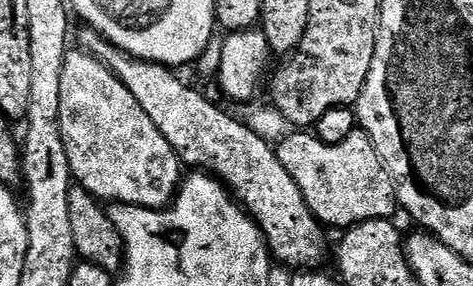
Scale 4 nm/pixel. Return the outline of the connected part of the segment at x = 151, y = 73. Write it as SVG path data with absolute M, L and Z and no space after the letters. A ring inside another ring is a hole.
M89 34L83 48L88 55L99 60L125 84L127 90L135 96L135 102L139 102L139 106L147 114L147 118L155 122L159 134L163 134L163 138L171 142L171 150L175 150L175 154L186 169L200 170L225 185L234 201L240 204L245 213L260 226L261 233L265 235L265 245L269 248L270 257L278 265L290 270L317 270L322 267L320 264L325 260L326 229L307 206L299 186L295 186L295 178L291 178L291 174L283 170L283 162L279 162L277 149L270 141L259 138L246 123L241 121L240 124L239 121L227 116L221 109L211 104L203 93L188 88L172 71L132 59L96 34Z

